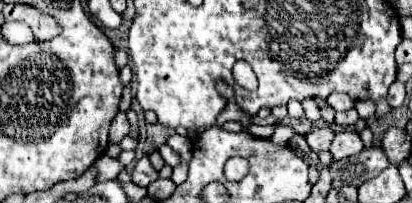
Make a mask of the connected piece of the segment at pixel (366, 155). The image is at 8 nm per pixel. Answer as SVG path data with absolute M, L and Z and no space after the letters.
M380 147L364 149L358 155L346 157L328 167L332 173L332 187L344 187L344 185L360 187L368 179L378 177L378 173L386 169L386 165L390 165L390 161Z

